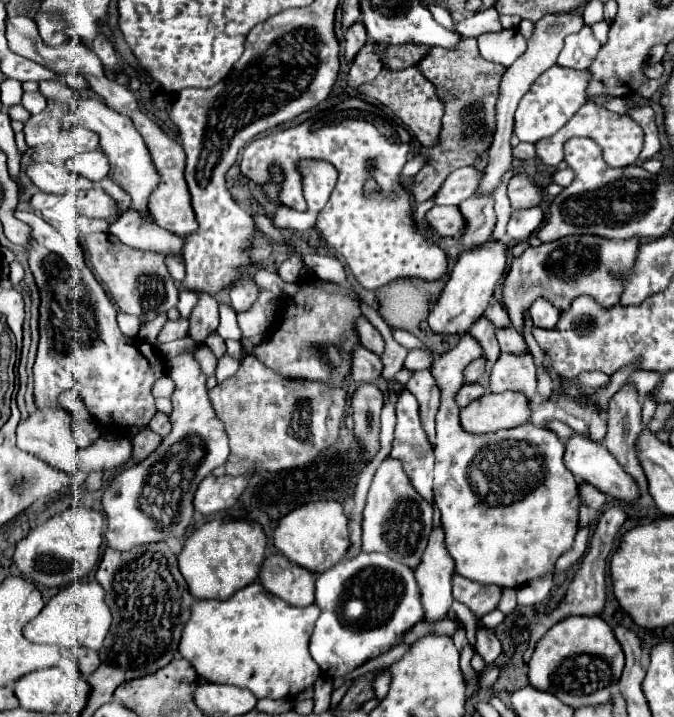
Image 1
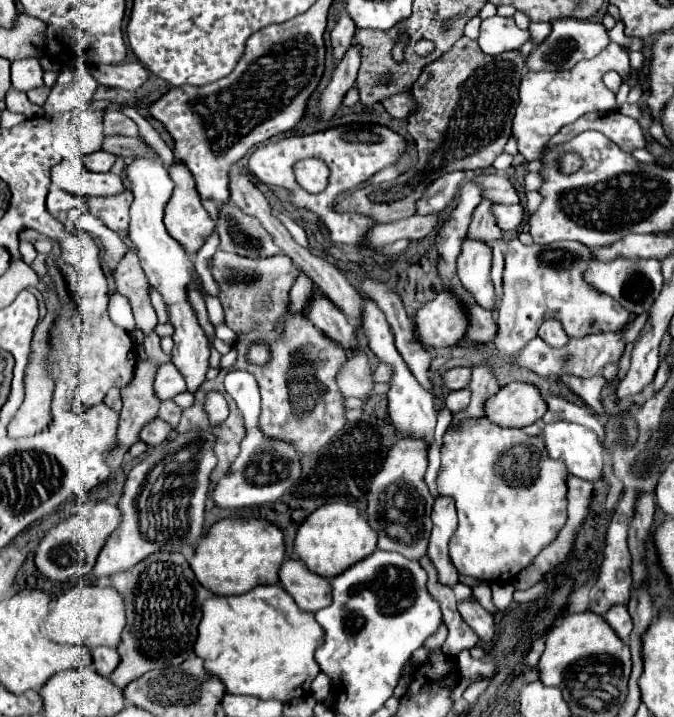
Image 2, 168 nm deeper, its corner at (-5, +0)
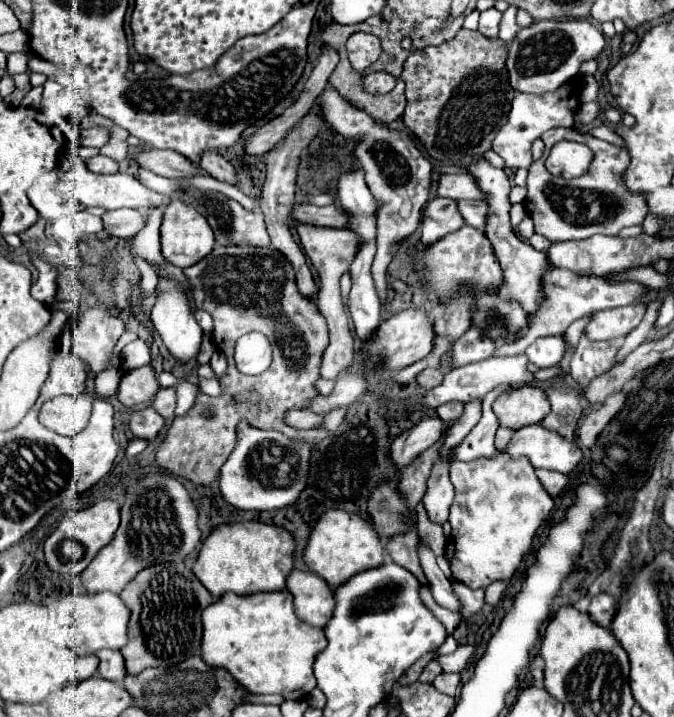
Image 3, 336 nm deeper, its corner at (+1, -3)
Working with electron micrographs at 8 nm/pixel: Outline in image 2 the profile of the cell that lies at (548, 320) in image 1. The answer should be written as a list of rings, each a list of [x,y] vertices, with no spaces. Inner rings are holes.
[[[547,319],[539,329],[539,337],[545,339],[553,347],[563,347],[567,343],[567,339],[569,339],[567,333],[563,331],[563,327],[559,327],[557,319]]]

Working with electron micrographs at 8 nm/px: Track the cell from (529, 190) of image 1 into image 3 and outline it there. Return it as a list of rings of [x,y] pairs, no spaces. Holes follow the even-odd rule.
[[[441,174],[437,180],[437,196],[451,198],[451,200],[461,200],[461,198],[481,200],[483,198],[475,180],[469,174]]]

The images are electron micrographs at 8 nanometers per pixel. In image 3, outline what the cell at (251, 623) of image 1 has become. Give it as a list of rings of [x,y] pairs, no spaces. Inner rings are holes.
[[[289,590],[221,596],[203,610],[203,660],[227,668],[253,694],[283,694],[285,700],[305,700],[315,688],[313,662],[325,648],[325,634],[299,620]]]

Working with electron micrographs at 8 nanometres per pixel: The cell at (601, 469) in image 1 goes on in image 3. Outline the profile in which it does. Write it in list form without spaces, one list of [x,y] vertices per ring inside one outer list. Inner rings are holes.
[[[539,424],[515,430],[505,452],[511,458],[529,458],[535,468],[557,470],[561,474],[571,474],[581,462],[581,450],[575,442],[561,438],[557,432]]]

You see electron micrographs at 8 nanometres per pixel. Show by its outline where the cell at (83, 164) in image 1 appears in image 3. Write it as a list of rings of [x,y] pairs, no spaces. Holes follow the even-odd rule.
[[[101,154],[85,160],[85,164],[91,172],[97,172],[97,174],[117,174],[119,172],[119,164],[113,158],[107,158],[107,156],[101,156]]]

